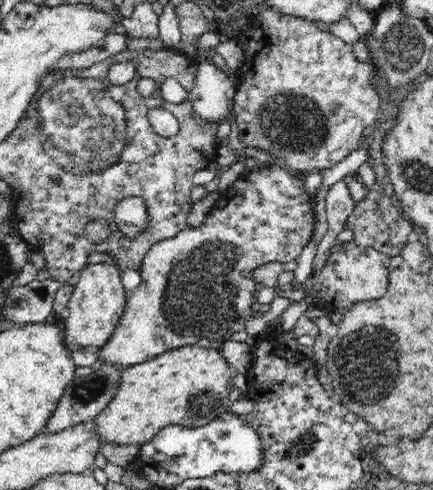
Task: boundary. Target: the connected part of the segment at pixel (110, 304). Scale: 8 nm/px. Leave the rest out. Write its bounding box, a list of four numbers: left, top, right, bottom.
[63,263,127,351]

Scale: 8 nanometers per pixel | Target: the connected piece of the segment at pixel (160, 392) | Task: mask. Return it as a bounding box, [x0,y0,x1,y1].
[87,344,236,444]

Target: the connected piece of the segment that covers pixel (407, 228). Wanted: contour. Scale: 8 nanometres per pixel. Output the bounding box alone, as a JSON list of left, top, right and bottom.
[345,191,415,257]

